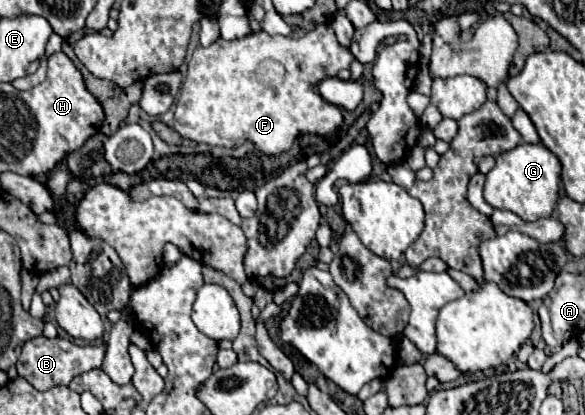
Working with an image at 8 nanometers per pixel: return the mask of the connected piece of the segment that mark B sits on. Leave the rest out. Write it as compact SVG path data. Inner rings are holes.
M42 335L42 337L34 337L24 343L18 363L16 363L16 369L18 369L18 375L24 377L34 389L46 391L56 385L68 385L72 381L72 377L100 367L104 351L106 351L106 345L80 347L80 345L76 345L68 339L62 339L62 337L48 339Z

